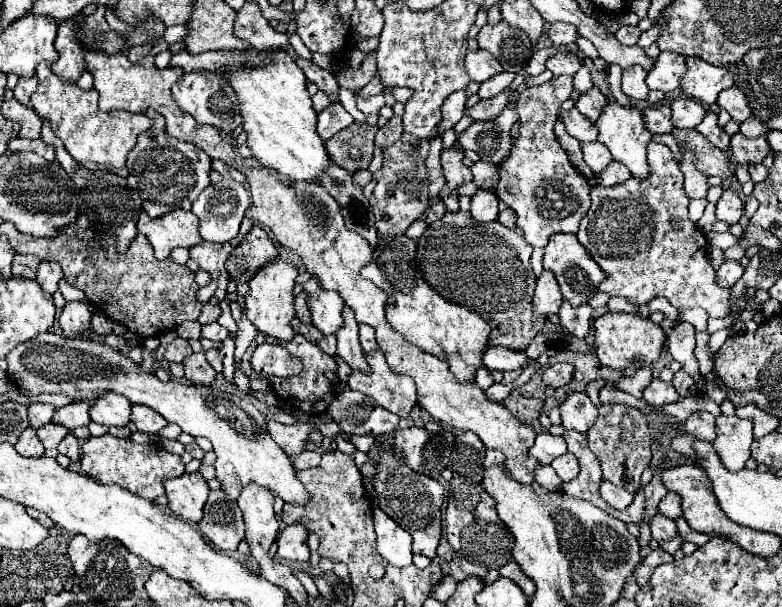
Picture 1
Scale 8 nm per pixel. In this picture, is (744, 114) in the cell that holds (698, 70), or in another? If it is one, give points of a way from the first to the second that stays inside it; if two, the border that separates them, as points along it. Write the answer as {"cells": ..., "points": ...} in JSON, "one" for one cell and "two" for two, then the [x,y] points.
{"cells":"two","points":[[716,103],[718,99],[718,94],[721,94],[722,90],[727,90],[728,88],[735,86],[737,83]]}

